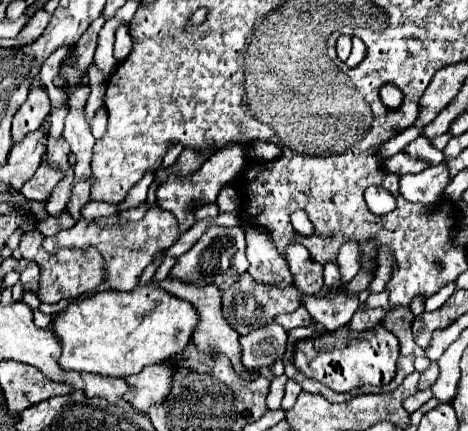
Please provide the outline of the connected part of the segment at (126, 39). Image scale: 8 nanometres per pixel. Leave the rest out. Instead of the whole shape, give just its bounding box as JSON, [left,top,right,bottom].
[115,25,131,61]

